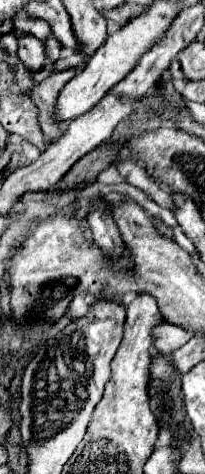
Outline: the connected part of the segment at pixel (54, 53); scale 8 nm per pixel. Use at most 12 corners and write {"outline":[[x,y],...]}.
{"outline":[[47,36],[47,62],[55,64],[63,46],[53,36]]}

